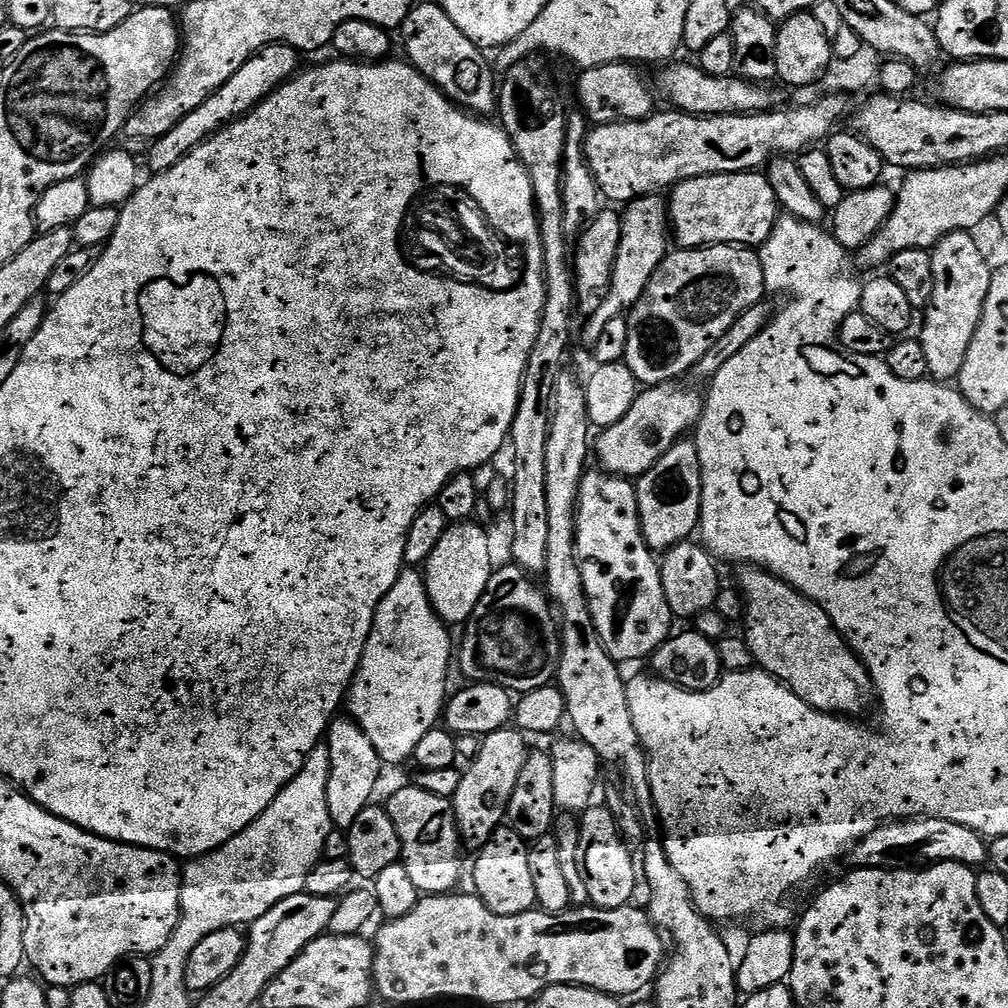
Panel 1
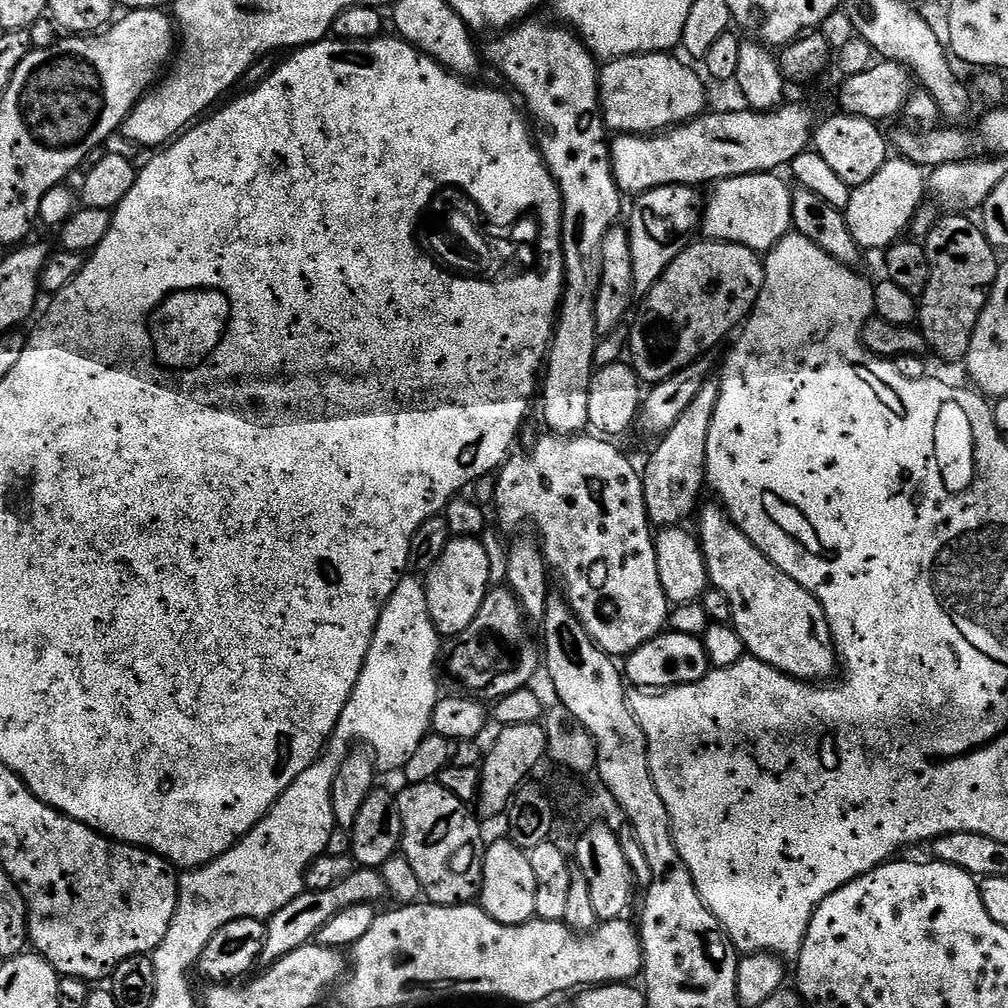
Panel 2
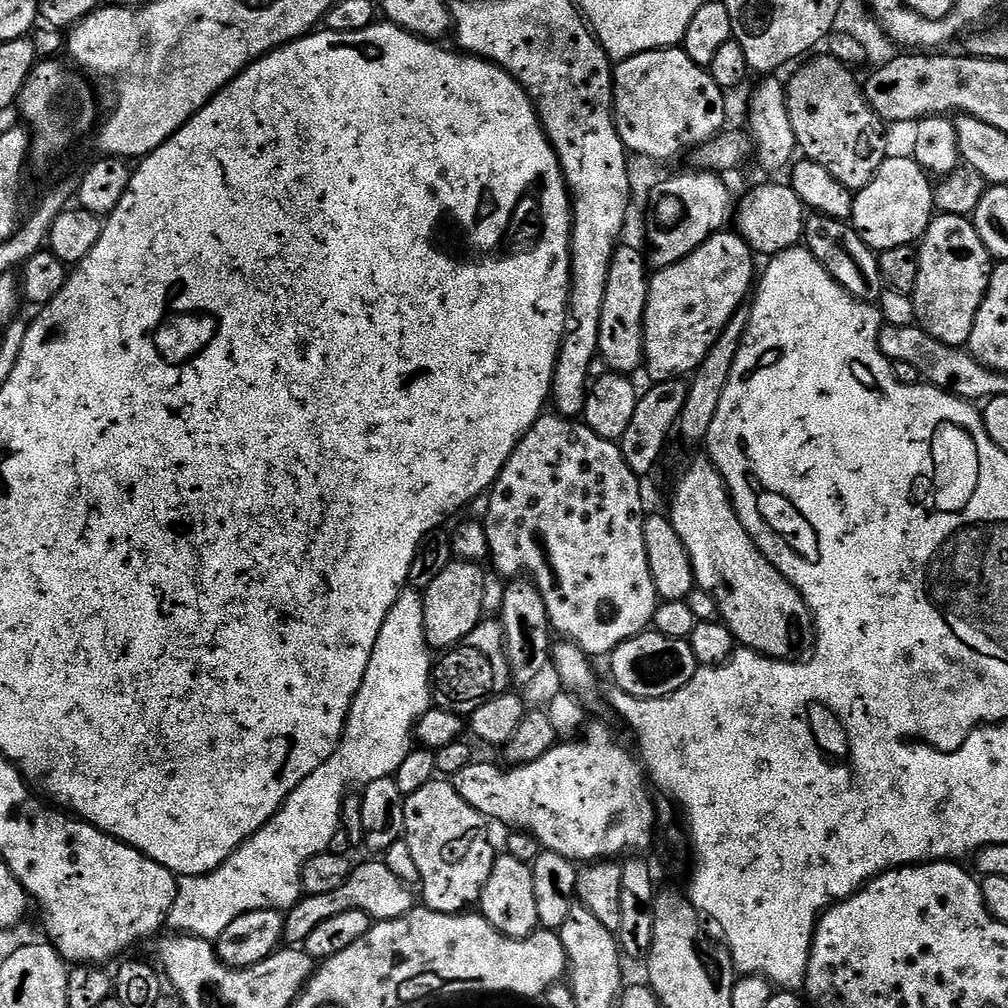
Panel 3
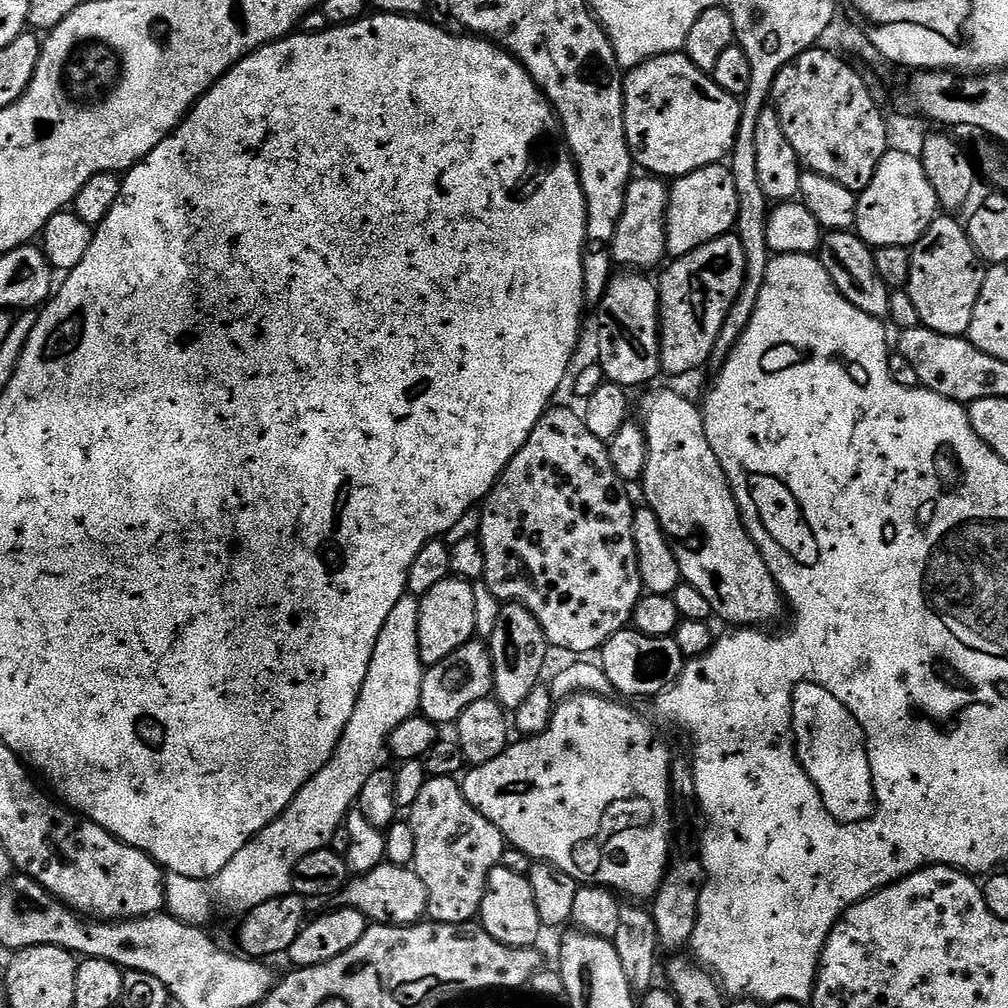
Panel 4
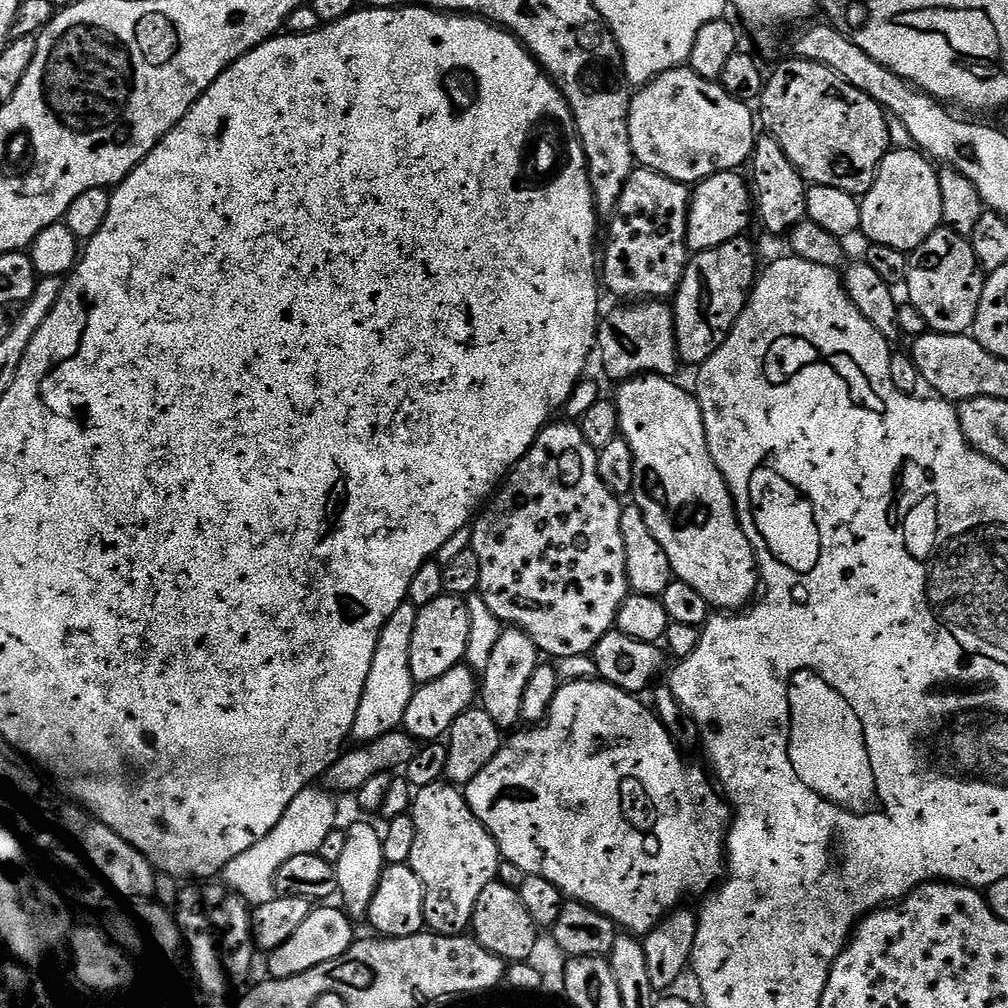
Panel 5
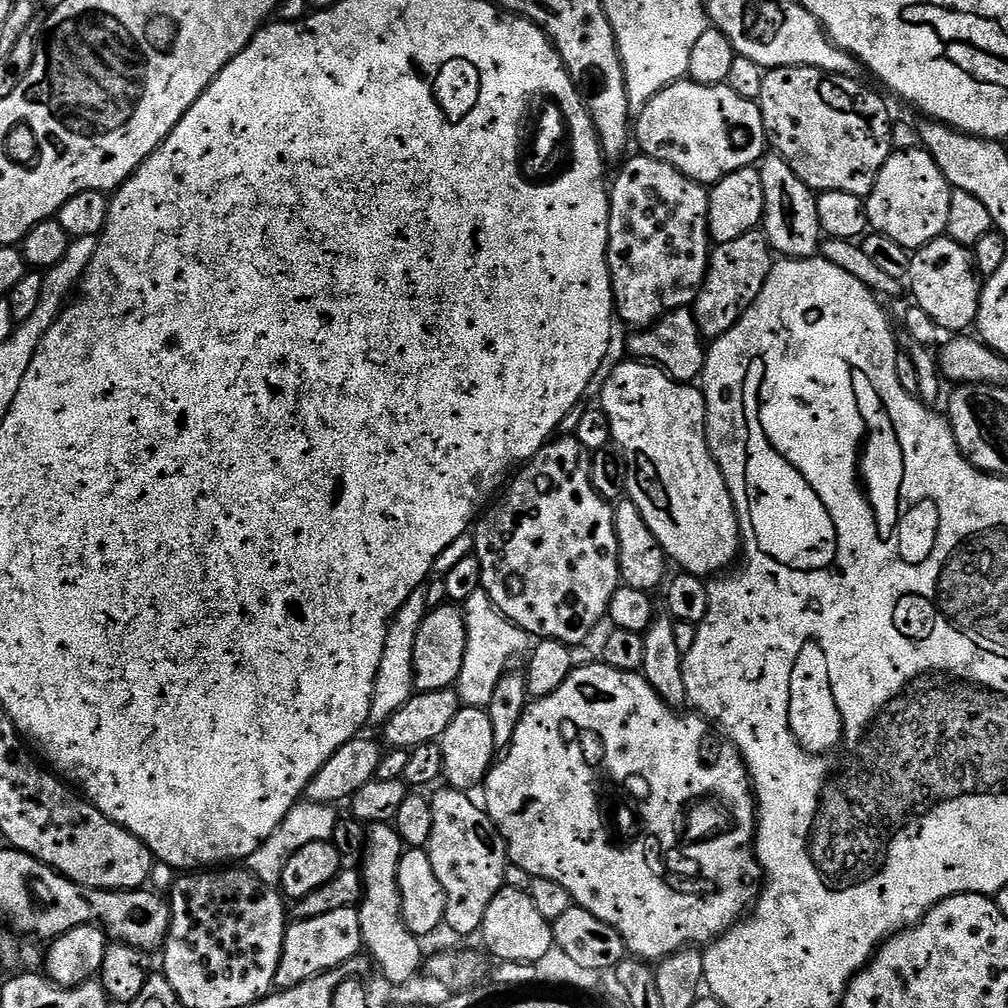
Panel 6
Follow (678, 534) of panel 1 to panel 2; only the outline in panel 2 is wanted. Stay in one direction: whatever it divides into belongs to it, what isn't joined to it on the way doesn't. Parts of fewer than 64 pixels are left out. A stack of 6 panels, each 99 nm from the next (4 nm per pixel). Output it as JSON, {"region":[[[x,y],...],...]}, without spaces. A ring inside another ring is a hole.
{"region":[[[711,376],[670,431],[659,439],[659,445],[642,468],[643,497],[648,519],[655,527],[675,527],[697,507],[698,496],[707,479],[706,442],[719,397],[720,381]]]}

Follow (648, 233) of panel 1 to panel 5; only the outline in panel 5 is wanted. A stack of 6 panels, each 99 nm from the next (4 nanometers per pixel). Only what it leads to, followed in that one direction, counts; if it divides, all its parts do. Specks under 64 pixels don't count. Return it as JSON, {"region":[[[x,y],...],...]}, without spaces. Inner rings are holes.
{"region":[[[739,171],[716,172],[710,178],[701,180],[695,185],[688,206],[688,247],[693,253],[705,252],[711,248],[722,246],[731,240],[739,240],[745,235],[748,223],[754,220],[754,192],[749,181],[740,177]]]}

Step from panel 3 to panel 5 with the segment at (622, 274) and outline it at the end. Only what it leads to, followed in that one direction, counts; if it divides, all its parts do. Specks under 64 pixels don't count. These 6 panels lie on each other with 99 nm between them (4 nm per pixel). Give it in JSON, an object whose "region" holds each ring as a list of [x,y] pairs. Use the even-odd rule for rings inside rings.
{"region":[[[644,298],[639,302],[628,302],[625,308],[616,308],[603,317],[598,328],[598,356],[604,359],[604,368],[616,382],[631,380],[633,376],[655,374],[671,377],[678,365],[676,351],[676,313],[671,303],[660,298]]]}

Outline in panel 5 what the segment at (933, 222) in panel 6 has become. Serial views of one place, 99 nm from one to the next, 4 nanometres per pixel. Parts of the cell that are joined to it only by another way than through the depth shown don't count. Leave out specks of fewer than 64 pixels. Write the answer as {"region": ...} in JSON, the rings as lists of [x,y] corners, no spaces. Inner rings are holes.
{"region":[[[900,148],[897,152],[896,149],[890,150],[885,154],[880,169],[876,171],[876,181],[860,200],[860,232],[865,236],[865,241],[890,246],[894,250],[910,254],[918,246],[922,246],[922,242],[926,242],[926,238],[930,238],[930,234],[944,224],[944,218],[942,192],[939,190],[937,169],[932,169],[933,161],[925,153],[908,148]]]}

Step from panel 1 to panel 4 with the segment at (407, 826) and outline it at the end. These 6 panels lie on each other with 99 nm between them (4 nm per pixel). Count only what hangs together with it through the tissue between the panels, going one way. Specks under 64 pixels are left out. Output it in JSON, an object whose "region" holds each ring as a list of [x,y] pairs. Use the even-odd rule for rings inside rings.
{"region":[[[431,777],[412,803],[410,823],[414,834],[414,870],[428,891],[429,921],[466,924],[480,915],[490,873],[501,863],[506,849],[504,836],[464,797],[459,779]]]}

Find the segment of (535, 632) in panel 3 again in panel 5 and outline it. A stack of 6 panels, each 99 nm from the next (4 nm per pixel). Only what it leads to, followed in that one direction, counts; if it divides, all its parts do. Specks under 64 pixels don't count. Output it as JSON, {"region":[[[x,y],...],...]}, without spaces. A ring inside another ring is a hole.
{"region":[[[508,626],[501,631],[490,662],[482,670],[482,707],[494,718],[501,730],[515,729],[515,724],[521,723],[522,696],[526,694],[526,686],[530,678],[534,678],[534,670],[541,662],[540,649],[524,629]]]}

